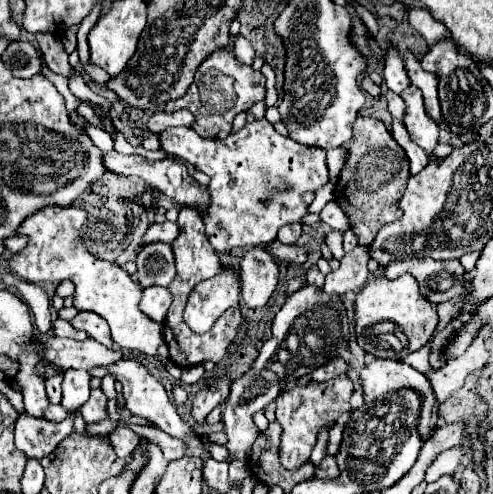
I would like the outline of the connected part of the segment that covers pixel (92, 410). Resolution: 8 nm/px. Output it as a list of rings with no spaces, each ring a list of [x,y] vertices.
[[[101,388],[93,390],[91,392],[91,398],[83,404],[81,408],[81,416],[87,424],[93,424],[93,422],[101,422],[101,420],[109,420],[109,414],[107,414],[107,402],[109,398],[103,394]]]

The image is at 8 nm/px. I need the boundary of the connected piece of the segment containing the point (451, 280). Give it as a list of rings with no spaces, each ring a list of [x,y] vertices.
[[[433,258],[395,260],[385,268],[387,278],[399,278],[401,274],[413,274],[419,280],[421,292],[433,304],[441,304],[465,294],[465,268],[459,260],[435,262]]]

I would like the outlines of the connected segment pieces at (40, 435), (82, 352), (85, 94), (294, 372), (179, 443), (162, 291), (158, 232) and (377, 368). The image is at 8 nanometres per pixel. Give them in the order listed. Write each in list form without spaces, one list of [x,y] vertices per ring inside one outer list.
[[[73,410],[63,422],[49,422],[21,412],[15,424],[15,446],[29,458],[51,454],[57,444],[73,432],[73,422],[77,414],[79,410]]]
[[[39,338],[45,346],[45,360],[69,370],[69,368],[81,368],[81,370],[93,370],[101,366],[111,366],[121,360],[125,360],[121,350],[107,348],[93,338],[85,340],[71,340],[71,338]]]
[[[75,72],[75,74],[73,74],[71,78],[69,78],[69,88],[71,92],[81,101],[95,102],[98,105],[103,105],[104,107],[106,107],[107,117],[105,121],[111,122],[109,110],[112,104],[106,98],[93,93],[93,91],[86,85],[80,74]]]
[[[305,286],[287,298],[273,320],[273,336],[263,342],[253,368],[231,384],[231,394],[223,410],[223,426],[229,438],[227,448],[233,460],[247,462],[251,456],[253,442],[259,436],[259,430],[253,424],[253,414],[273,402],[279,396],[281,386],[291,388],[297,378],[311,374],[315,368],[349,350],[351,326],[355,324],[349,322],[341,296],[325,294],[317,286]]]
[[[132,425],[130,428],[139,434],[140,437],[145,437],[157,443],[157,446],[163,450],[163,456],[165,456],[169,462],[175,460],[175,458],[185,456],[185,452],[187,452],[187,444],[185,444],[183,440],[177,440],[177,438],[171,437],[159,428],[140,425]]]
[[[145,288],[143,290],[143,298],[139,302],[139,308],[151,318],[151,320],[157,320],[159,324],[165,322],[165,316],[167,316],[167,310],[171,306],[173,298],[171,298],[171,292],[167,288]]]
[[[163,222],[163,224],[151,224],[145,232],[143,244],[149,242],[173,242],[175,236],[179,236],[177,222]]]
[[[373,360],[363,368],[361,380],[367,404],[375,402],[387,392],[415,390],[421,396],[421,414],[417,426],[419,434],[423,440],[435,436],[435,430],[429,426],[431,414],[435,410],[435,392],[431,382],[419,370],[405,364],[403,360]]]

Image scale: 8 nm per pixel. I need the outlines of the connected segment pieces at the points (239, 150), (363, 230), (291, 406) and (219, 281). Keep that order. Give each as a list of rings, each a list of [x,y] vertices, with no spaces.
[[[263,120],[247,122],[239,132],[229,134],[227,138],[205,138],[199,136],[191,126],[181,128],[167,128],[161,132],[161,146],[171,156],[179,156],[185,162],[193,164],[197,170],[205,172],[211,182],[209,190],[209,206],[203,212],[205,234],[215,252],[225,248],[253,248],[253,246],[267,246],[271,240],[277,238],[277,232],[285,224],[303,224],[303,218],[309,214],[309,206],[303,202],[305,192],[317,192],[329,182],[329,168],[327,168],[327,152],[323,148],[313,148],[299,144],[287,136],[281,136],[273,124]]]
[[[359,116],[353,124],[353,132],[355,140],[343,144],[349,150],[349,156],[335,188],[335,200],[349,216],[359,244],[369,246],[375,240],[379,228],[403,216],[399,200],[409,180],[409,158],[385,124],[375,116]]]
[[[345,376],[331,378],[327,382],[311,382],[307,386],[293,386],[277,398],[277,422],[283,426],[281,436],[281,464],[287,470],[299,468],[309,460],[317,442],[317,432],[327,424],[333,424],[343,412],[347,412],[353,396],[353,382]]]
[[[225,266],[217,276],[205,280],[191,292],[183,318],[187,326],[197,332],[209,332],[215,320],[227,310],[239,304],[241,284],[239,272],[233,266]]]

